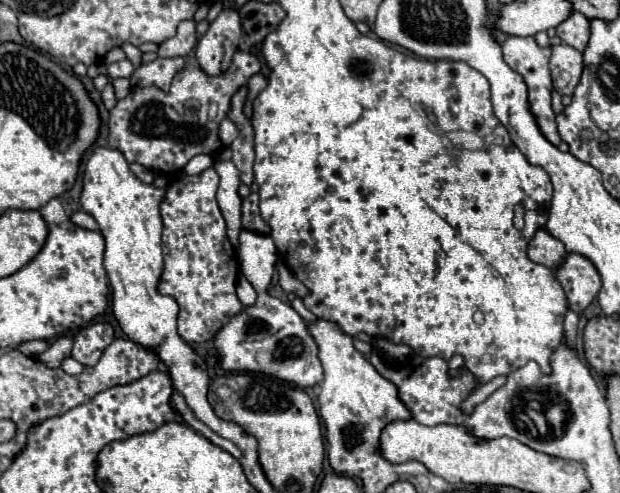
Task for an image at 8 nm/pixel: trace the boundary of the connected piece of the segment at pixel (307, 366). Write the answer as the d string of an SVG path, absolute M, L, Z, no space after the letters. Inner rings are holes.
M266 290L258 292L256 304L240 312L240 316L236 316L232 324L226 324L214 340L222 360L222 368L228 372L254 370L272 374L276 378L294 382L300 388L310 388L322 382L318 344L308 332L306 322L290 304L268 296Z

